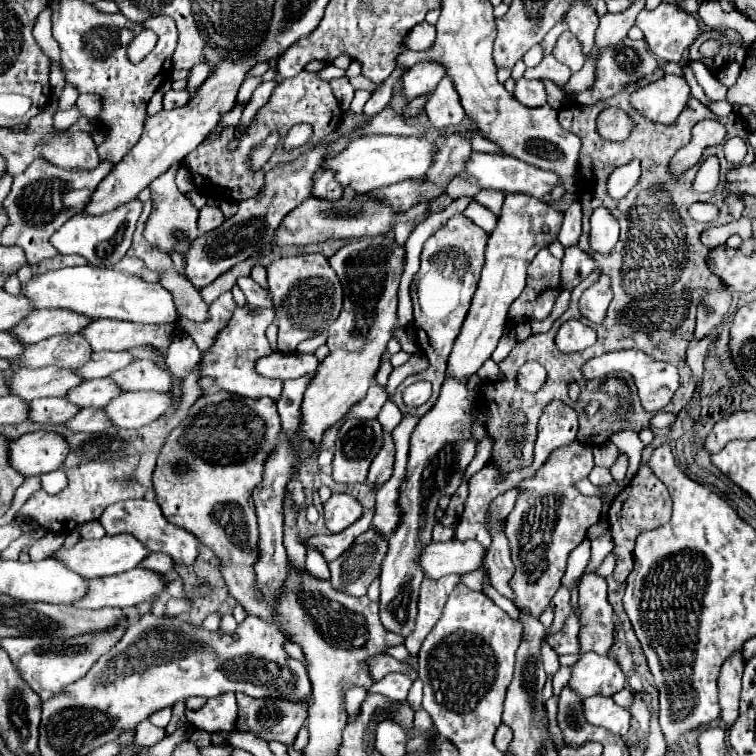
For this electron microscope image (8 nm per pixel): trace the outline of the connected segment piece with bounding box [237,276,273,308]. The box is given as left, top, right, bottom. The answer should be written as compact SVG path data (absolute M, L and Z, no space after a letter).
M251 276L239 278L237 284L243 290L243 294L247 298L247 304L253 304L257 308L273 308L273 300L269 300L269 290L261 288Z

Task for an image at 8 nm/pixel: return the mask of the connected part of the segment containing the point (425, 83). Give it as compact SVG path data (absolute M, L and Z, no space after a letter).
M433 60L417 62L409 72L403 74L403 92L409 100L423 94L431 94L443 76L445 76L445 68L433 64Z

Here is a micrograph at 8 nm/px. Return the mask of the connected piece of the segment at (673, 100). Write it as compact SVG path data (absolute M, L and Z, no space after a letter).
M665 74L661 80L647 84L631 94L631 104L649 120L659 124L673 124L685 110L691 98L691 88L685 76Z

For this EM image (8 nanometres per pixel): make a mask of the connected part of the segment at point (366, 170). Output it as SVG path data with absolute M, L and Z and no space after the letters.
M361 136L349 144L345 152L327 162L325 168L337 172L341 186L351 186L357 192L373 192L377 188L387 188L389 184L399 184L401 180L419 180L427 174L433 164L437 148L425 138L407 136Z

